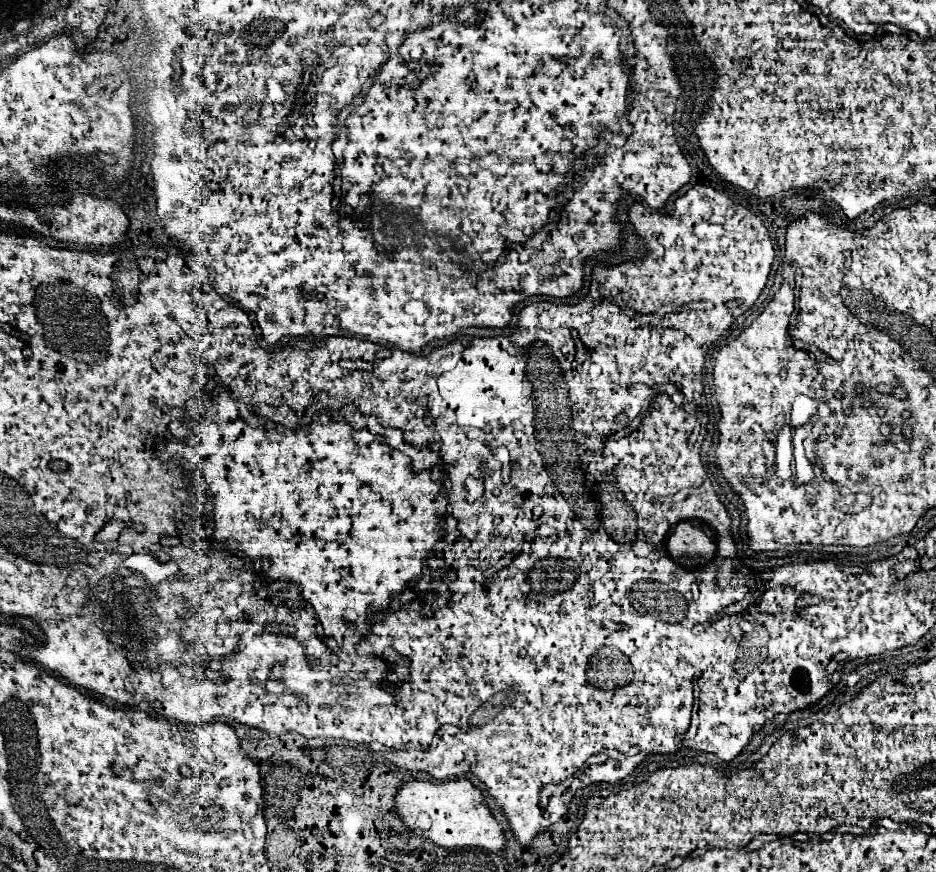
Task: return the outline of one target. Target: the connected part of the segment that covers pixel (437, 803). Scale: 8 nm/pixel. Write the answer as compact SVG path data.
M468 780L404 782L398 786L398 792L394 796L394 812L402 818L402 822L410 828L412 834L442 848L476 846L500 852L506 844L502 828L484 804L482 792L474 788Z

